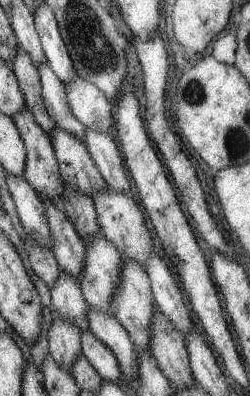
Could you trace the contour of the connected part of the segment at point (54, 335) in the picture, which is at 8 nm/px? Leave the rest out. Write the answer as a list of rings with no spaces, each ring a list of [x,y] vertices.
[[[54,315],[51,329],[49,329],[49,356],[59,367],[69,370],[77,357],[81,357],[80,331],[71,321],[59,319]]]

